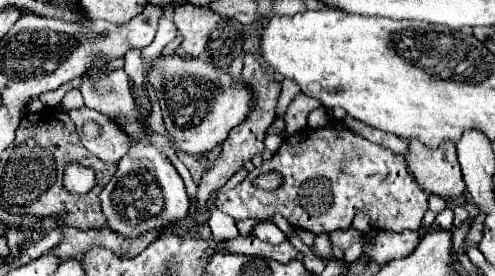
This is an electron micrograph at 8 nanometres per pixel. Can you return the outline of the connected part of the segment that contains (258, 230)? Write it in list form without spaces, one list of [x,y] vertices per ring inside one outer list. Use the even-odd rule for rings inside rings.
[[[257,223],[257,225],[253,227],[253,235],[255,235],[257,239],[261,239],[261,241],[271,243],[271,245],[279,245],[279,243],[283,243],[283,241],[287,239],[277,225],[263,225],[263,223]]]

